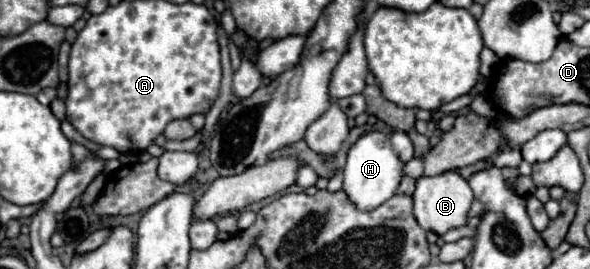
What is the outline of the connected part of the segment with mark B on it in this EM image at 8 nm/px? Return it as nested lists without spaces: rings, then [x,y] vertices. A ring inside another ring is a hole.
[[[445,171],[435,177],[419,177],[413,193],[413,215],[425,231],[437,235],[447,233],[453,227],[463,227],[467,223],[467,213],[473,203],[473,191],[469,183],[457,171]]]

